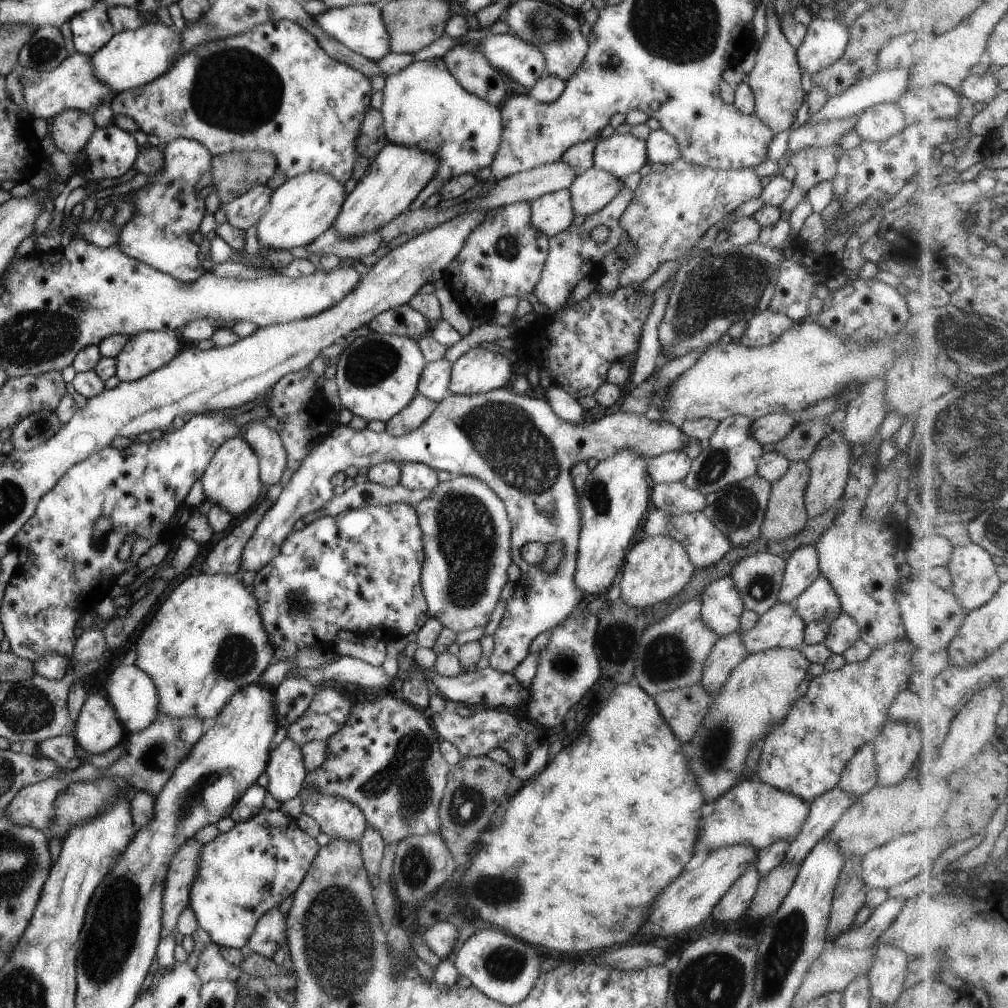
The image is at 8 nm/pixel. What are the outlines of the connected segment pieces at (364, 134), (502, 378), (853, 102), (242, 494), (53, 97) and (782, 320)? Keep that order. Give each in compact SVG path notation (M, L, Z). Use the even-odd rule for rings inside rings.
M370 107L366 110L366 116L360 125L360 134L356 139L356 152L360 156L366 156L370 162L388 143L383 122L381 109Z
M472 347L451 365L451 394L471 395L510 386L513 365L504 354Z
M894 68L878 71L860 82L856 82L822 106L818 112L809 114L805 124L824 122L824 120L842 120L852 114L863 112L878 103L898 102L908 89L912 70Z
M240 436L225 440L218 447L199 480L205 500L214 506L218 504L222 510L230 512L232 516L244 514L262 494L263 482L260 478L258 457L246 439Z
M74 52L72 56L67 56L60 66L54 68L50 72L36 72L32 68L22 68L20 74L20 82L26 108L32 119L36 118L54 118L63 110L78 109L94 114L97 108L106 103L111 102L116 96L116 92L112 92L107 88L106 84L102 84L96 76L94 76L94 68L92 68L92 56Z
M766 308L750 318L746 332L742 334L739 342L746 348L768 346L776 342L792 324L794 321L790 316Z

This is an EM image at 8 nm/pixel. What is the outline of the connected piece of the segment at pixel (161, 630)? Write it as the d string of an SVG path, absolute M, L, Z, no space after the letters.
M198 573L188 578L184 578L180 584L172 590L172 594L160 604L160 608L154 618L146 624L143 629L140 638L138 638L137 645L137 661L135 665L140 667L146 674L149 674L154 679L154 684L158 688L158 712L168 713L174 718L186 718L186 716L193 716L202 718L208 724L211 720L215 719L220 710L230 702L232 694L240 688L245 688L248 684L255 683L263 672L271 665L272 658L274 656L274 646L270 644L270 636L268 632L264 630L264 625L262 624L262 618L258 614L258 600L254 593L250 592L242 580L238 580L235 575L228 576L228 574L206 574Z

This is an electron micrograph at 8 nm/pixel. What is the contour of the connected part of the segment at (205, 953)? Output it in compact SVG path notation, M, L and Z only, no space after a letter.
M214 942L208 944L199 956L196 972L203 983L211 980L237 982L243 972L239 966L229 963L220 954L220 947Z

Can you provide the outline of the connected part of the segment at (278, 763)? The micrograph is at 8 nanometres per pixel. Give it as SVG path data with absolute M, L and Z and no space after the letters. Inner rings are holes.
M286 737L270 751L265 772L269 778L267 792L276 802L284 804L296 798L304 788L307 776L302 747Z

